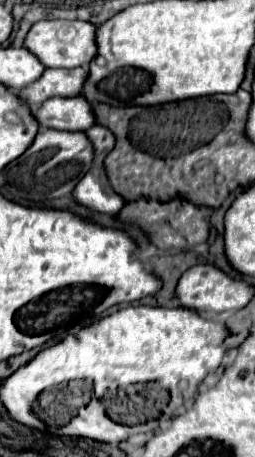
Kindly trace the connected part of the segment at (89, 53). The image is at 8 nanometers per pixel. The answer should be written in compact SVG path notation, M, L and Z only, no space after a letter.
M47 19L35 23L27 37L25 47L35 53L45 67L83 67L89 65L91 59L97 57L97 25L89 21L69 21L69 19Z

